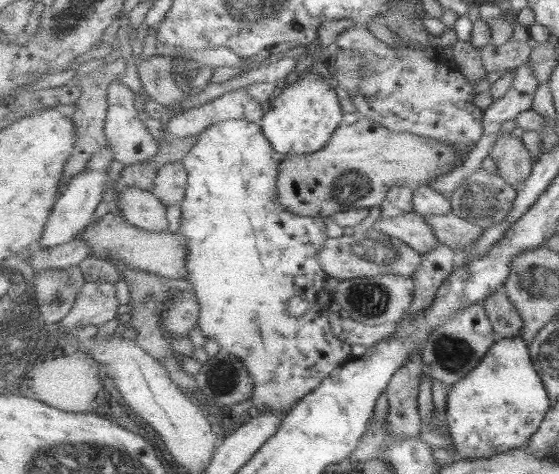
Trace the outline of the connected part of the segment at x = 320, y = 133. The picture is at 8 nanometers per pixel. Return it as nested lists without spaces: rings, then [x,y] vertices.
[[[306,69],[298,78],[296,83],[288,85],[280,95],[270,100],[262,119],[265,136],[274,150],[284,157],[314,154],[325,149],[344,119],[345,112],[340,107],[338,93],[330,89],[330,85],[318,73]]]

